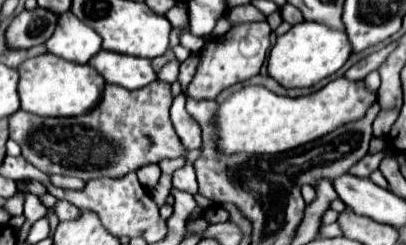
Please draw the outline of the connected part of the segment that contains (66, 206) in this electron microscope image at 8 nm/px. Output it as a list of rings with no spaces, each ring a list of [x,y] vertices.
[[[61,200],[53,210],[57,212],[57,216],[59,216],[59,220],[61,220],[61,222],[63,222],[63,220],[75,220],[75,218],[79,218],[79,216],[81,216],[81,210],[79,210],[79,208],[75,208],[73,204],[65,202],[65,200]]]

